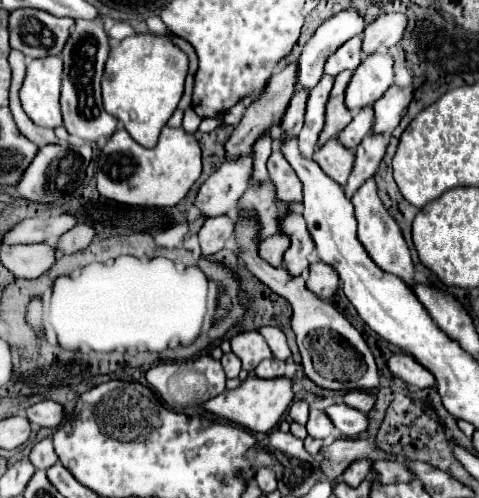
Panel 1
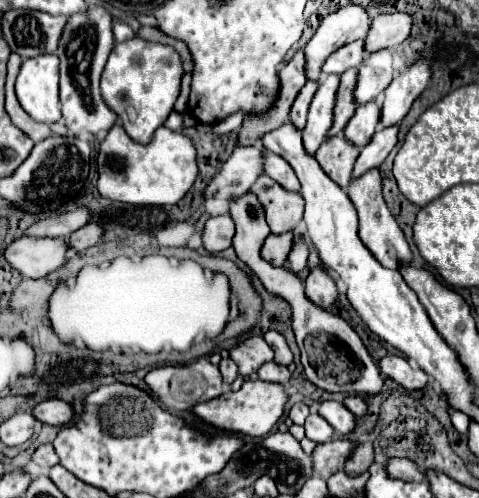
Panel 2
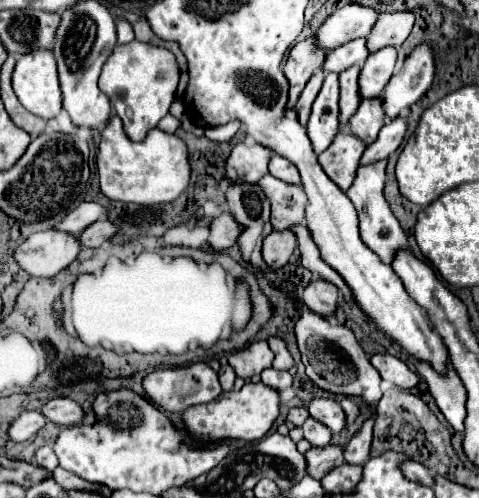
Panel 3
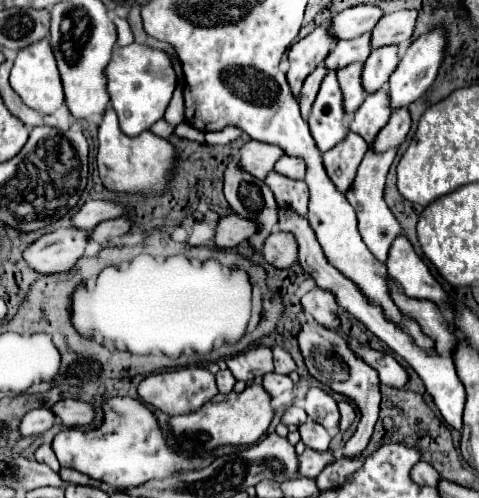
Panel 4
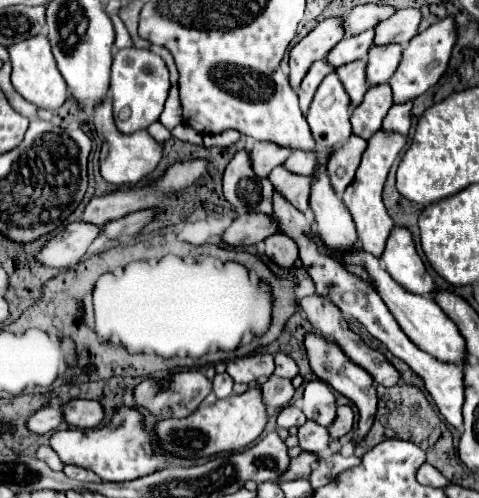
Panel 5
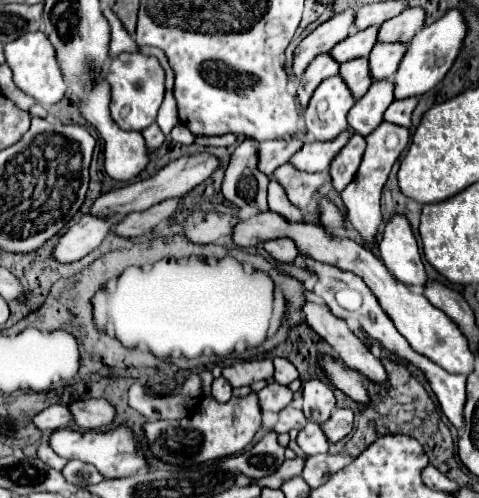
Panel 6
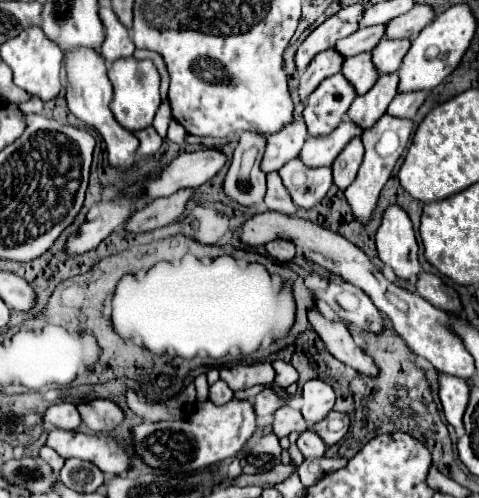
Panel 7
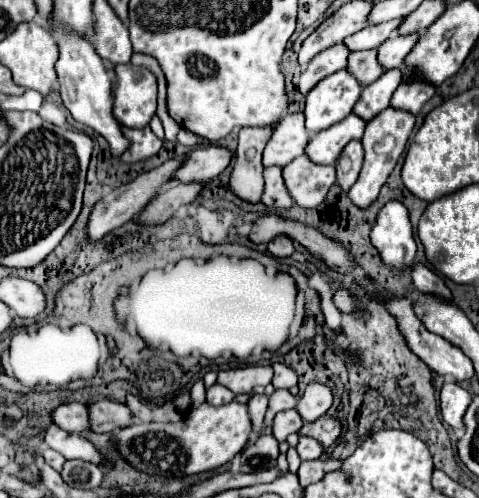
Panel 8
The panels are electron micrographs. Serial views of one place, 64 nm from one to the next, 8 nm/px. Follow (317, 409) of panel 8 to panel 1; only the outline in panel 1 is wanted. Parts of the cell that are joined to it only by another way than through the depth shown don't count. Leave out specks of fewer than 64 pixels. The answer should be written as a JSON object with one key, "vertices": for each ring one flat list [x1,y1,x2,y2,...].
{"vertices":[[332,404,326,410,326,416,332,420,332,424,344,434,344,436,358,436,366,430,368,418,362,412,356,412,354,408,348,408,346,404]]}

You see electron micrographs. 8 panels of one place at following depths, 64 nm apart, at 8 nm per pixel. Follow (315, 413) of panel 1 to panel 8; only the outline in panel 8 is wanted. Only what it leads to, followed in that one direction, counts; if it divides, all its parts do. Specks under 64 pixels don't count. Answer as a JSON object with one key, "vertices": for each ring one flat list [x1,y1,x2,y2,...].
{"vertices":[[300,436,300,442,298,442,296,450,298,450,300,460,316,460,316,458,320,458,322,452,324,452,324,448,322,448,316,440,312,440,312,438,308,438,308,436]]}

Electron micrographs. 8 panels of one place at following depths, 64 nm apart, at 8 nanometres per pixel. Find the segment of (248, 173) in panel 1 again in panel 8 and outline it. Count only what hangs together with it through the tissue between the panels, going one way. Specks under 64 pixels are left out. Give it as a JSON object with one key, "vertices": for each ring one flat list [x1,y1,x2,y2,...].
{"vertices":[[286,114,264,148,264,166,286,166,296,156,304,154,308,142,310,132,304,126,304,114]]}

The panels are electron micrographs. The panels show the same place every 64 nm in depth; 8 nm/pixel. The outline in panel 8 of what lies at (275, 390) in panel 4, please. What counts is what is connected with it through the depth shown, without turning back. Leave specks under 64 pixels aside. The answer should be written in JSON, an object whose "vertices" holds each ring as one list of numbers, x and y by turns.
{"vertices":[[254,394,250,398,250,402,248,402,248,414,250,414,250,420,252,420,254,428,262,428,266,406,268,406,268,398,264,394]]}

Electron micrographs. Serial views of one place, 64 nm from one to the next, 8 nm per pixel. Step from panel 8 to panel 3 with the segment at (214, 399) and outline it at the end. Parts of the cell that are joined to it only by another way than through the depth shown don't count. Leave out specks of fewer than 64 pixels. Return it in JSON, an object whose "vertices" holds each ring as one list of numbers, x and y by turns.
{"vertices":[[226,364,226,366,222,366,222,370,218,372,218,378,220,378,220,384,222,384,222,390,226,392,226,390,232,390,232,386,234,386,234,380,236,380,236,374,232,372,232,368]]}

